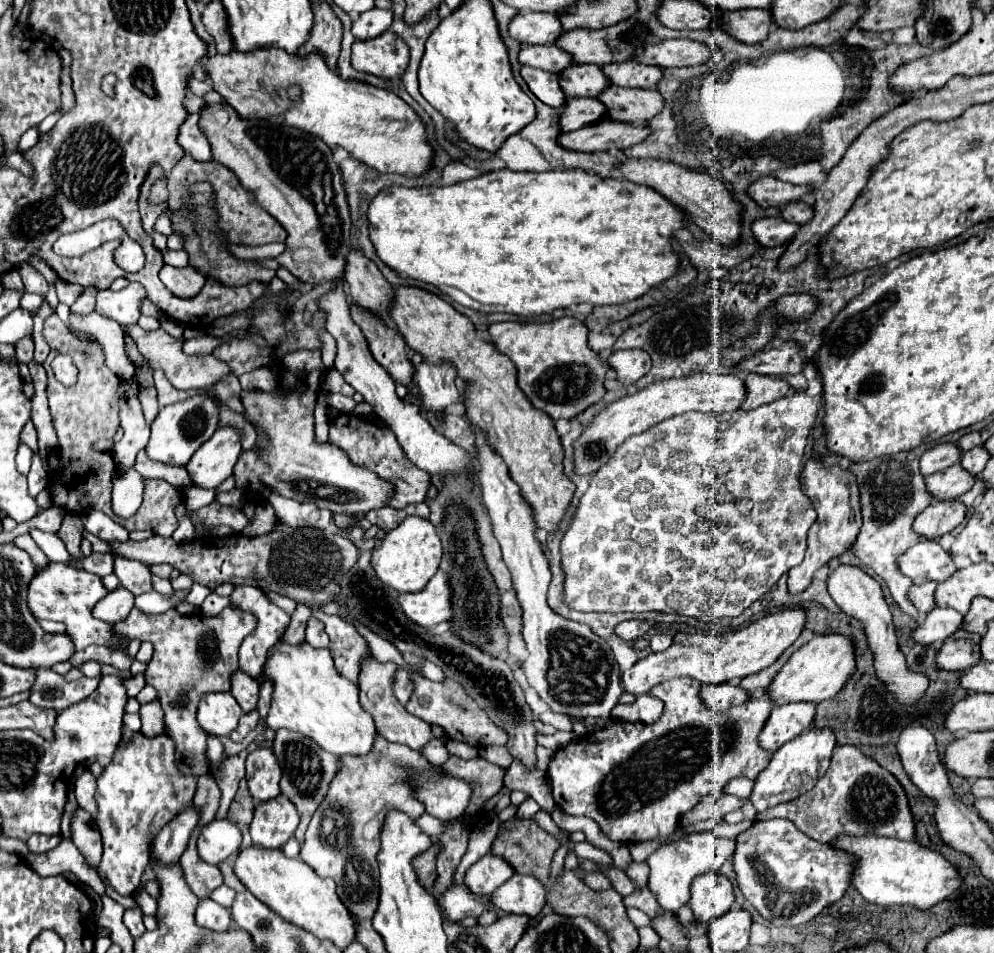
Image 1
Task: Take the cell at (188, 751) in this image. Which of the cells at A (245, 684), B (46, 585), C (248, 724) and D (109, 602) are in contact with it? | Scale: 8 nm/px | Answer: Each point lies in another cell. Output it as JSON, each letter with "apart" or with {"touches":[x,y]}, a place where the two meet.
{"A":{"touches":[230,680]},"B":{"touches":[120,633]},"C":"apart","D":{"touches":[124,618]}}

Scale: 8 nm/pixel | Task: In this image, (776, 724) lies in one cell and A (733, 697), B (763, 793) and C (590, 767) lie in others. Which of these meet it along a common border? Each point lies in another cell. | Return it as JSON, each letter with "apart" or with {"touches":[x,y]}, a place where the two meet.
{"A":"apart","B":{"touches":[792,738]},"C":{"touches":[761,731]}}

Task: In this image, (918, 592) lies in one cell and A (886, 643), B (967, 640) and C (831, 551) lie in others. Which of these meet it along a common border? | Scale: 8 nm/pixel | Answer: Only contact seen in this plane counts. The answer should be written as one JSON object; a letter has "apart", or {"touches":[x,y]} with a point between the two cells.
{"A":"apart","B":"apart","C":"apart"}

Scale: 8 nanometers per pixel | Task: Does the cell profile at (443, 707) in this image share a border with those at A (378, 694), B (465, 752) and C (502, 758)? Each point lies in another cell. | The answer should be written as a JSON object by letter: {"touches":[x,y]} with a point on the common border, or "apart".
{"A":{"touches":[416,716]},"B":{"touches":[464,741]},"C":{"touches":[491,745]}}

